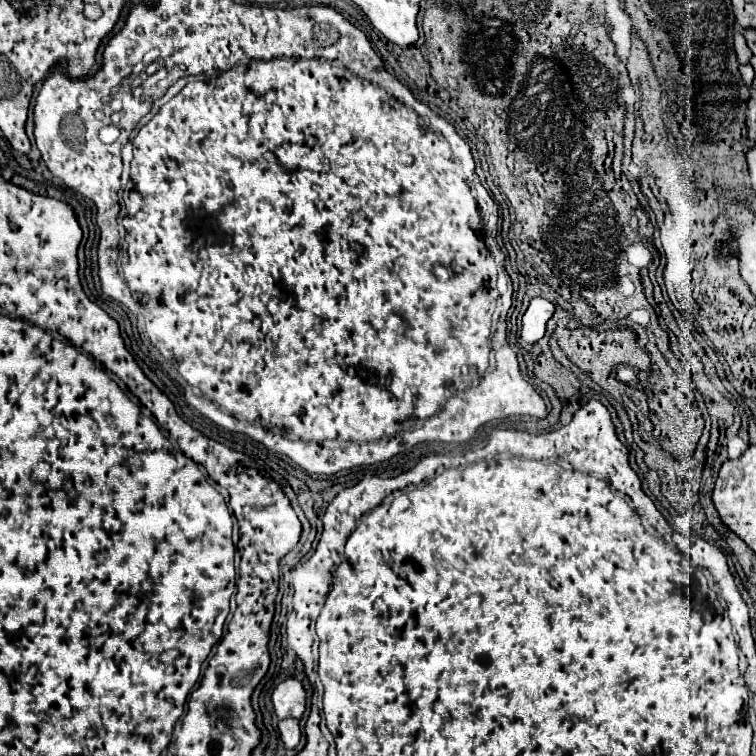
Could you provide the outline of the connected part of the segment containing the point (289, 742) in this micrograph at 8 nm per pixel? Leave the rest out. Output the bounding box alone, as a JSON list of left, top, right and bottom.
[278,720,300,750]

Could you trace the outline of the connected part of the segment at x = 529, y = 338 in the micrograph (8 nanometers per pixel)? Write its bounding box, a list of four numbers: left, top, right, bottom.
[522,298,554,344]

